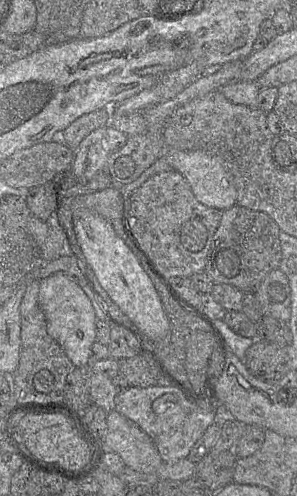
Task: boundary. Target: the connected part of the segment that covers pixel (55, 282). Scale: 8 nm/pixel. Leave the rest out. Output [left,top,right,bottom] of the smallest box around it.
[38,272,97,370]

